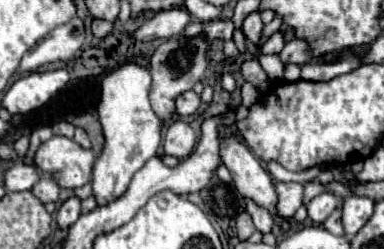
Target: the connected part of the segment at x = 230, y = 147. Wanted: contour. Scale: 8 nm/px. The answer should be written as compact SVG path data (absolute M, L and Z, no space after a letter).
M230 136L228 140L222 140L220 156L232 174L236 190L244 198L254 200L258 206L264 206L274 216L274 222L282 230L290 230L288 218L282 218L276 212L278 196L272 176L264 168L264 164L248 150L248 146L244 142L238 142L234 136Z

